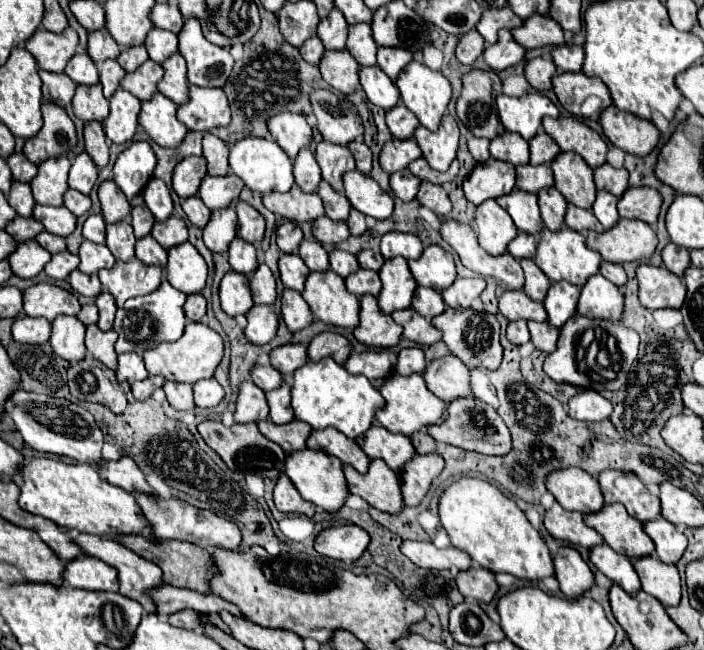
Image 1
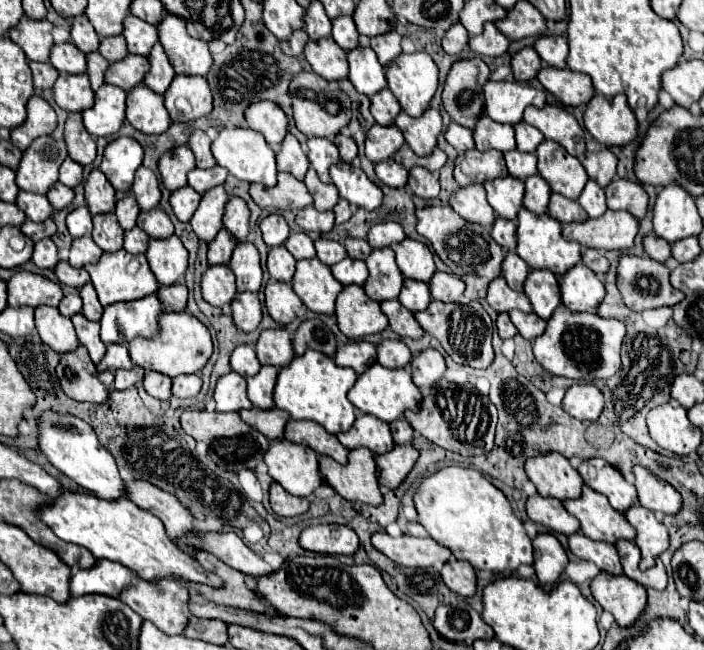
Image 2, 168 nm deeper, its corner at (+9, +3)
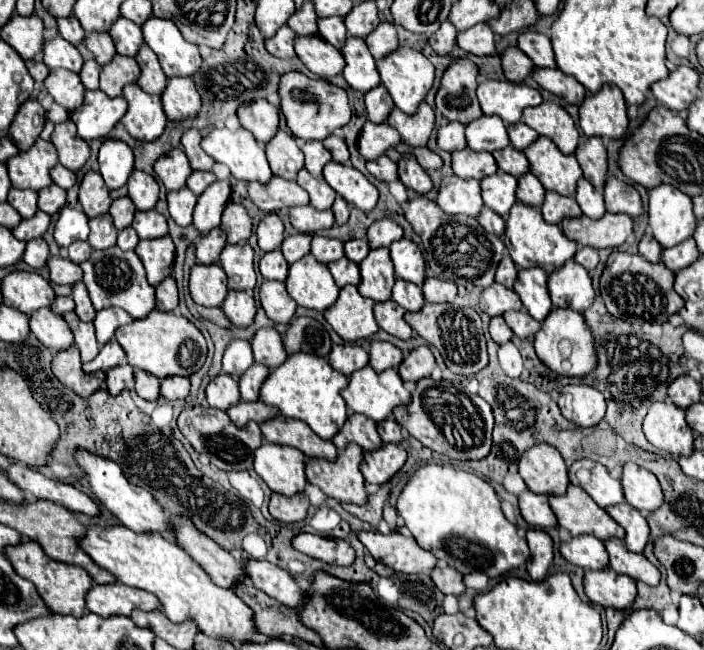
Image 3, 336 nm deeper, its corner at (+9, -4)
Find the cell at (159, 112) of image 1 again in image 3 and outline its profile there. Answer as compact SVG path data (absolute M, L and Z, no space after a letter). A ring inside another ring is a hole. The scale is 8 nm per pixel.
M127 84L123 88L123 98L129 102L127 114L121 118L127 132L137 140L147 140L147 142L159 138L167 124L161 98L149 96L137 84Z

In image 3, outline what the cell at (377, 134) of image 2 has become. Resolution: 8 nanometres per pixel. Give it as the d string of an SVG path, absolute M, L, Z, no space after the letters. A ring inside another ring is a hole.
M365 122L361 136L359 136L359 152L365 160L377 160L379 156L387 154L389 148L395 148L401 142L395 128L389 128L387 122L373 124Z

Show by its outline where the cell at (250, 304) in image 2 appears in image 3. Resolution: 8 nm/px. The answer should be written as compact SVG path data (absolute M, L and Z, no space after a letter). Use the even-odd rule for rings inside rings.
M231 290L221 308L231 324L237 328L247 328L255 320L255 300L247 292Z

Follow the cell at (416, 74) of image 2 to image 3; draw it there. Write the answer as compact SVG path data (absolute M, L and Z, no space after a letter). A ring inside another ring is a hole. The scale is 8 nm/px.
M399 48L397 52L391 52L383 62L381 60L377 62L377 70L381 76L381 84L389 90L395 106L409 116L413 116L417 112L419 104L425 100L425 96L431 90L433 80L435 80L433 64L421 52L417 52L413 48Z

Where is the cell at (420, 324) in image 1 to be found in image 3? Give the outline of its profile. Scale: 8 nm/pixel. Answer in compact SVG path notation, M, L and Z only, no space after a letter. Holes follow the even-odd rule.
M393 300L375 304L375 318L377 318L379 328L383 328L385 332L389 332L391 336L397 336L401 340L409 340L411 334L413 334L413 330L405 322L403 314L405 314L405 310L397 302L393 302Z

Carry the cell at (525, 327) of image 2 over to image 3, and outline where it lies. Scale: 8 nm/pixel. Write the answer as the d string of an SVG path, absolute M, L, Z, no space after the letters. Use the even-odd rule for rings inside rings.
M525 310L505 312L503 318L505 318L507 326L509 326L509 328L515 332L515 336L519 336L519 338L529 338L529 336L533 336L533 334L541 328L541 324L539 324L537 320L533 320Z

